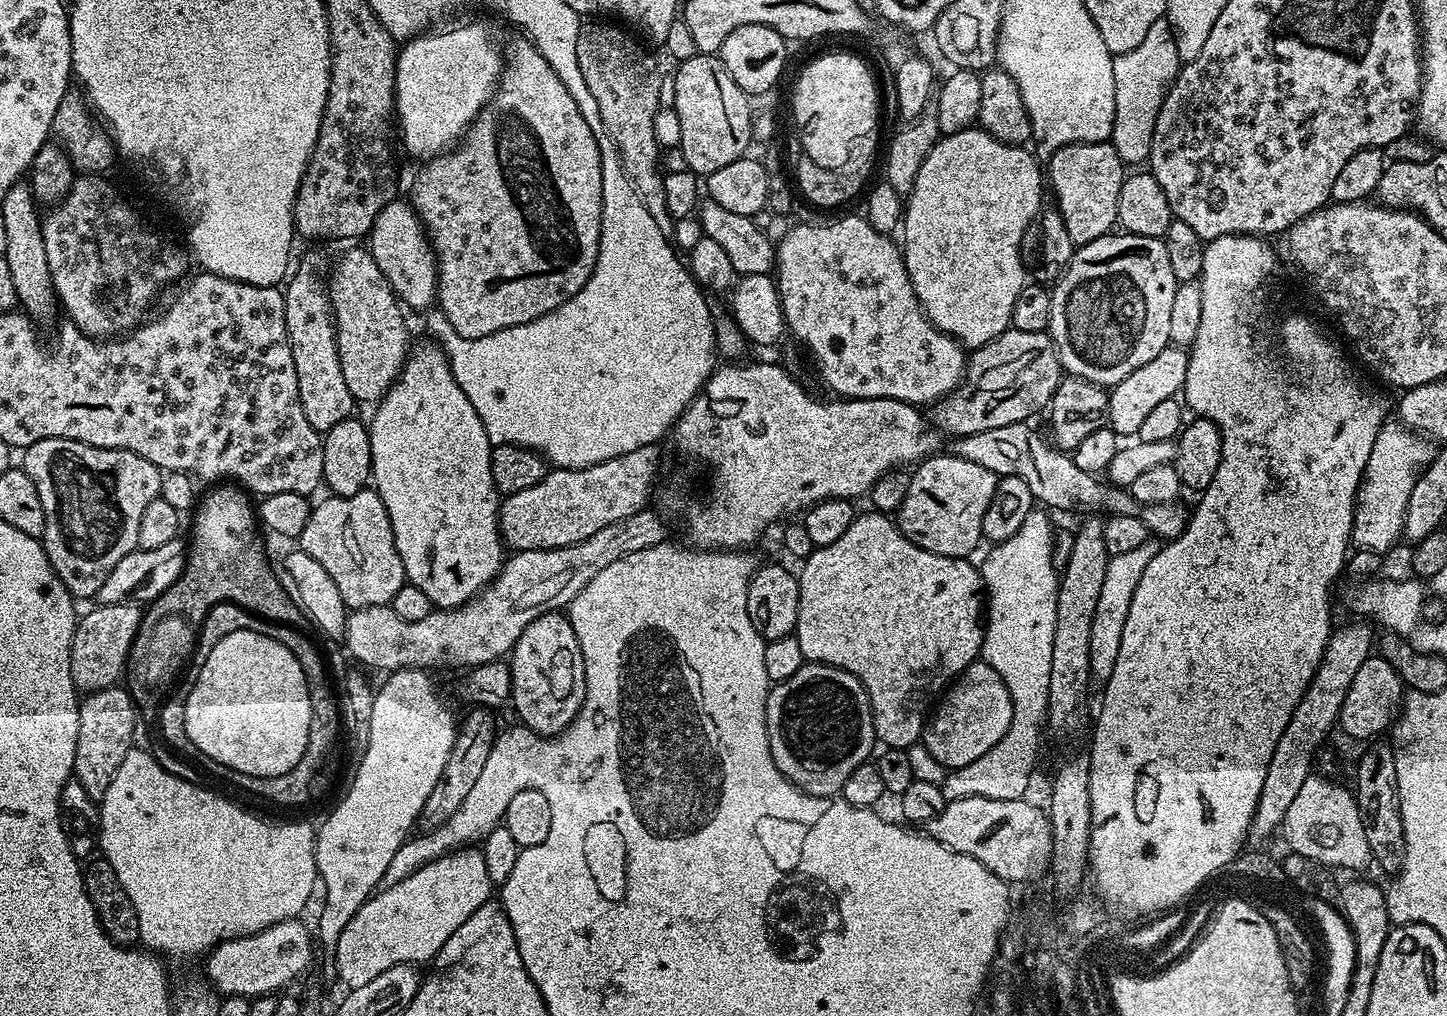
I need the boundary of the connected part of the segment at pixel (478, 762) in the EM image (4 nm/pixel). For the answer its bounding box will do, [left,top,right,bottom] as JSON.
[418,707,498,833]

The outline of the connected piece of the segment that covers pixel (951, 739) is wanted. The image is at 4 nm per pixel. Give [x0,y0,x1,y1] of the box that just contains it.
[922,658,1011,770]

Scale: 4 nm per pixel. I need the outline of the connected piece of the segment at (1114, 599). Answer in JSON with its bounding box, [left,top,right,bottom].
[1089,542,1157,682]

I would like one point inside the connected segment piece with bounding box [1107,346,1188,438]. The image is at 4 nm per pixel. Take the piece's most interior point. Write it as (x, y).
(1129, 402)

